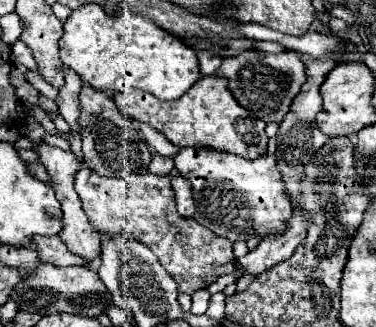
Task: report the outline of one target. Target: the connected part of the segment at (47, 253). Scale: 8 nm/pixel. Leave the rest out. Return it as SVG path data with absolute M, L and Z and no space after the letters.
M52 236L50 240L38 240L38 244L34 244L34 250L38 250L42 262L50 262L56 266L90 266L86 258L72 254L60 236Z

